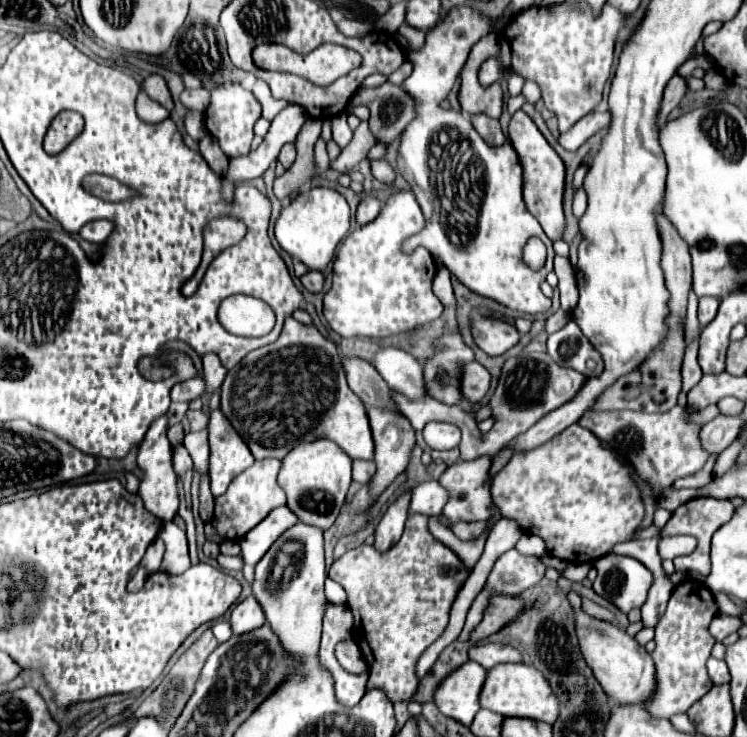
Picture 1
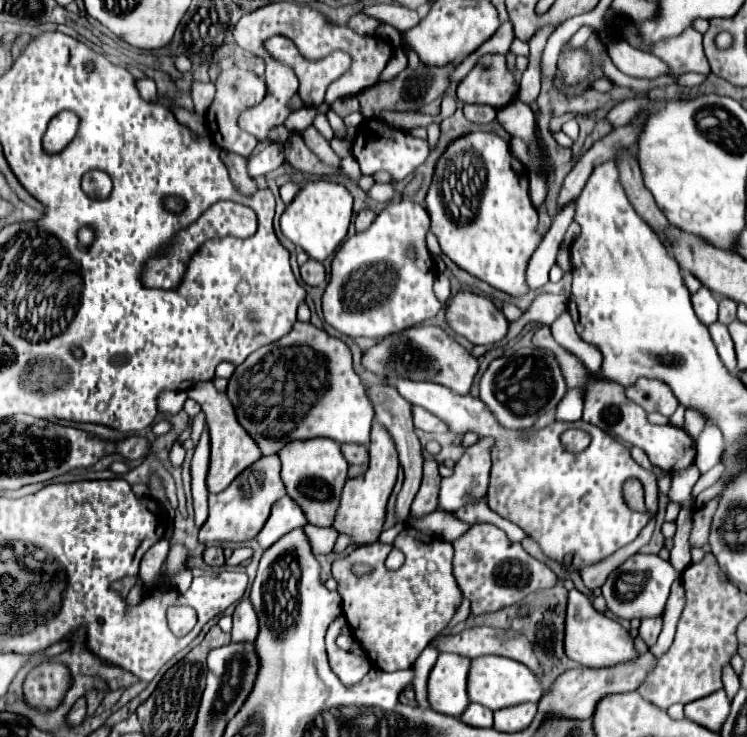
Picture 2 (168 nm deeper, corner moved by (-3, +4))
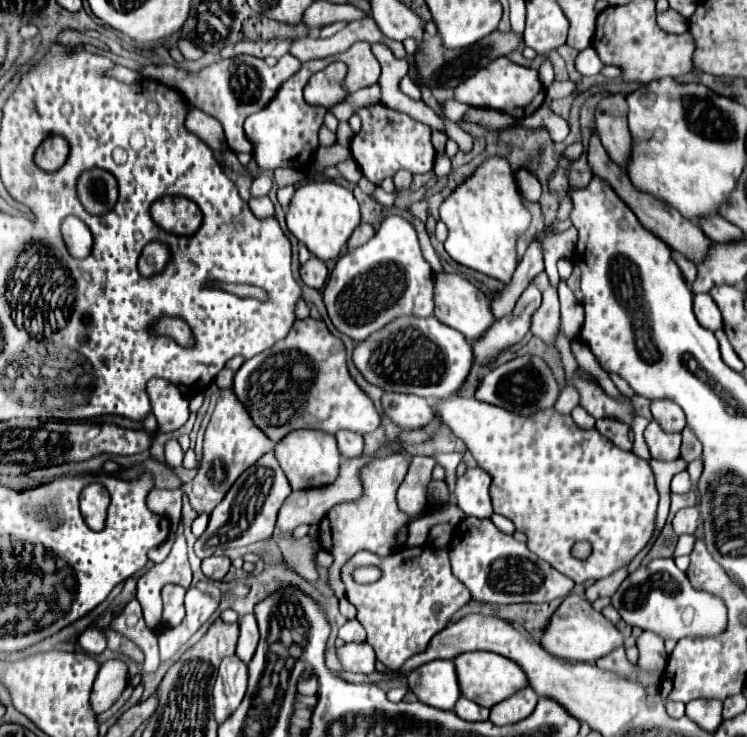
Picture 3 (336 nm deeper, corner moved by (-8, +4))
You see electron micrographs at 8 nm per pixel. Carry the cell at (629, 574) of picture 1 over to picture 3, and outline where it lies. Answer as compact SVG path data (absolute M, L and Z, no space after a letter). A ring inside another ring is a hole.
M653 559L647 565L635 569L613 593L611 605L619 611L623 621L631 627L641 627L659 633L663 639L683 639L683 637L701 637L717 635L725 629L727 609L719 597L713 597L703 591L703 609L699 603L699 591L689 585L689 579L683 571L677 569L673 559Z

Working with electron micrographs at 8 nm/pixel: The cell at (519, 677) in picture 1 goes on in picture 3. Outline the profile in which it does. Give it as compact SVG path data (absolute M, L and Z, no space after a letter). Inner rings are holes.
M471 651L471 653L457 655L453 661L457 667L461 695L475 701L481 707L491 709L499 701L505 701L507 697L515 695L517 691L529 687L529 681L527 681L527 675L523 673L523 669L517 663L513 663L511 659L505 659L503 655L497 655L491 651Z

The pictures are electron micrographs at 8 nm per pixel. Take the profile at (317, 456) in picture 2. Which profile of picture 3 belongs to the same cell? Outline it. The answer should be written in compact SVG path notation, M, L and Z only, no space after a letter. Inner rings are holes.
M309 429L293 431L293 433L289 433L289 437L285 437L285 441L279 441L275 445L275 457L281 465L281 469L285 471L293 491L325 487L325 485L331 485L339 477L341 453L337 449L335 435L317 433L317 431L309 431Z

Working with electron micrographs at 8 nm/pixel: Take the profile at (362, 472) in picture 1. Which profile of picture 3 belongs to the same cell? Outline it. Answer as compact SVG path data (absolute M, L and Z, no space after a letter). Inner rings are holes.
M341 431L335 437L337 437L337 447L339 447L339 451L341 451L341 455L345 459L361 457L361 453L363 453L363 437L359 433Z

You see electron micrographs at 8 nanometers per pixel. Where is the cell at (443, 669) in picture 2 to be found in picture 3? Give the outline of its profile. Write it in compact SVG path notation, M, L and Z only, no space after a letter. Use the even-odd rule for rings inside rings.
M431 661L409 673L411 691L425 705L451 711L461 697L457 671L453 661Z

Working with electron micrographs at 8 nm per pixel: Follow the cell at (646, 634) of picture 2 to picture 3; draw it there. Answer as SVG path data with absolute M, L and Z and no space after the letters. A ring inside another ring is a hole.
M643 631L641 637L637 639L637 649L639 649L639 665L643 669L665 669L667 663L667 653L663 647L663 639L657 637L653 631Z

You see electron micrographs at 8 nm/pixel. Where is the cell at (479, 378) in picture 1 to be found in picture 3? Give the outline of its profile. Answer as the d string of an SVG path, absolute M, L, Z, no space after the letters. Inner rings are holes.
M399 317L361 341L353 351L353 363L369 383L385 391L445 399L457 395L467 381L473 367L473 349L459 331L435 317Z

